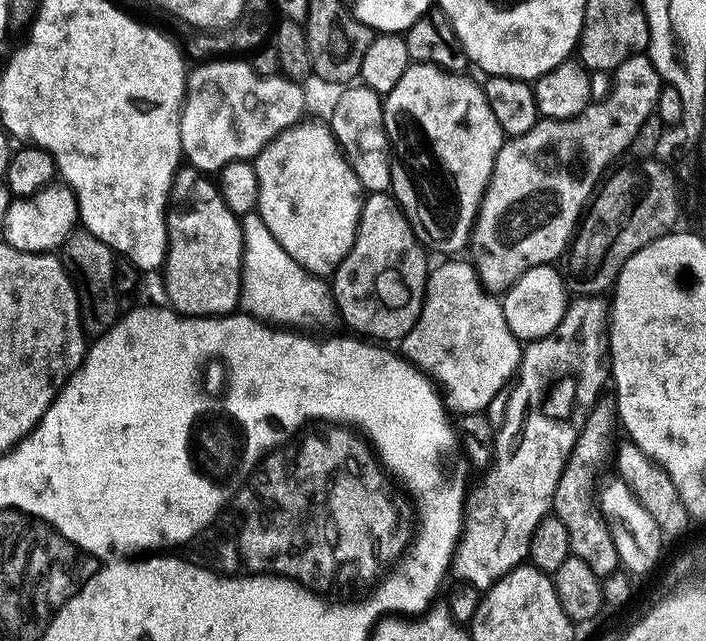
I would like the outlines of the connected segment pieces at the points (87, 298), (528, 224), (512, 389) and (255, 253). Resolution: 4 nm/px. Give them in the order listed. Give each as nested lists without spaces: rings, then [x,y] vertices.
[[[80,226],[64,239],[62,259],[65,268],[82,289],[82,323],[85,337],[95,338],[106,334],[122,315],[122,307],[120,308],[122,296],[116,290],[118,279],[116,253],[110,246],[106,246],[106,242],[102,242],[102,238],[90,234],[87,228]]]
[[[647,54],[626,58],[626,62],[614,70],[615,76],[612,93],[605,100],[597,99],[589,104],[582,114],[565,120],[540,118],[533,128],[526,130],[526,134],[505,139],[496,156],[492,177],[488,189],[484,191],[484,200],[476,215],[470,241],[471,259],[488,292],[507,292],[510,285],[526,270],[552,264],[569,251],[570,241],[586,211],[586,205],[598,187],[598,181],[609,171],[610,166],[621,159],[619,156],[623,152],[627,153],[631,149],[634,134],[638,134],[642,122],[655,113],[662,81]]]
[[[603,295],[581,296],[569,303],[562,322],[558,322],[553,332],[523,345],[519,369],[507,389],[504,408],[500,402],[493,403],[490,408],[493,417],[500,416],[500,424],[498,420],[494,428],[494,459],[483,473],[484,481],[477,486],[476,493],[473,496],[471,493],[466,500],[464,531],[451,566],[457,581],[477,590],[487,590],[528,560],[532,535],[545,516],[552,512],[554,490],[572,457],[577,435],[585,418],[601,399],[600,391],[604,384],[606,388],[606,329],[609,319],[610,304]]]
[[[259,211],[242,217],[244,235],[244,271],[242,273],[242,308],[247,315],[273,326],[300,326],[307,316],[320,312],[326,304],[326,284],[294,262],[270,234]]]

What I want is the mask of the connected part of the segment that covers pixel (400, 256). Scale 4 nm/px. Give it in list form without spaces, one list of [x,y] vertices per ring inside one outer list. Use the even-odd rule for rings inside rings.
[[[370,192],[363,197],[360,206],[360,221],[354,238],[354,246],[346,258],[336,267],[330,277],[330,300],[336,303],[340,316],[349,324],[353,333],[376,342],[400,342],[423,309],[424,291],[430,271],[429,253],[418,242],[404,211],[400,209],[396,197],[388,192]]]

